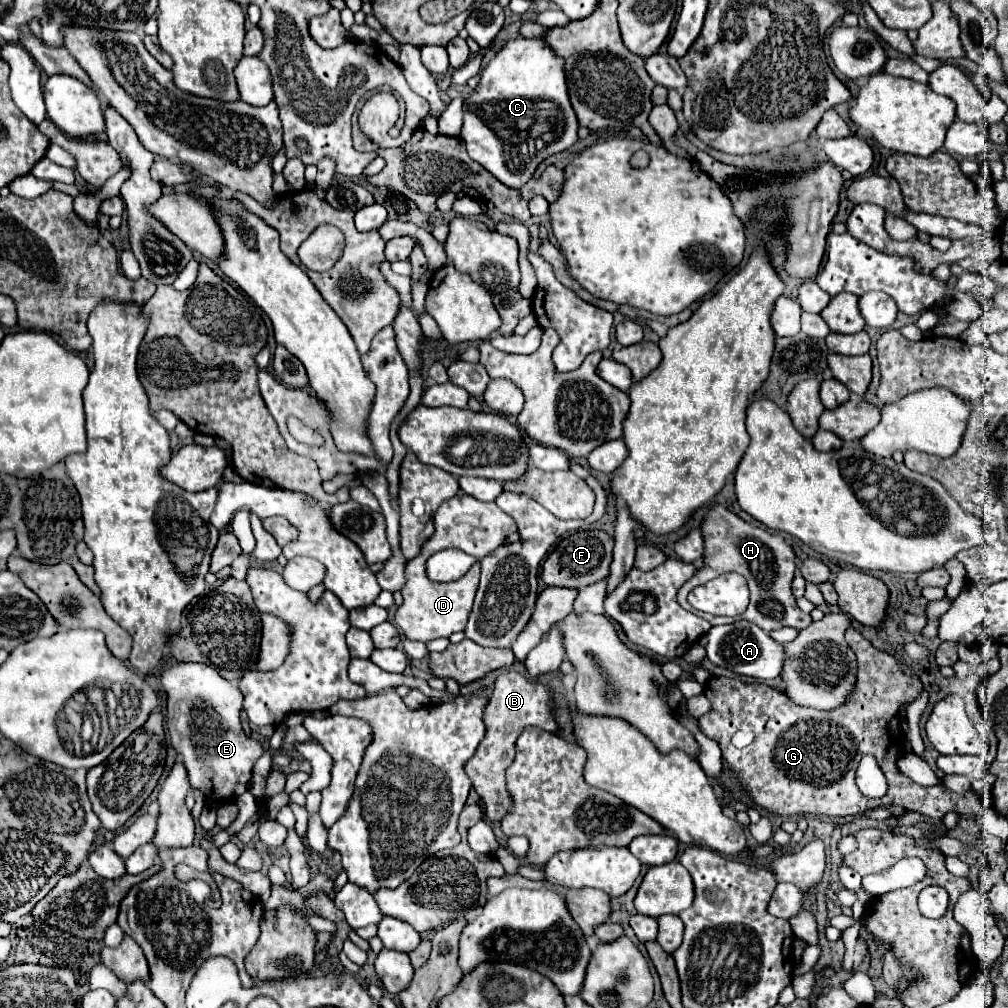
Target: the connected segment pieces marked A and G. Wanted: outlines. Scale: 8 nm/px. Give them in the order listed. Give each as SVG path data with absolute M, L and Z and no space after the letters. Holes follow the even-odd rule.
M738 620L728 626L712 626L708 632L708 646L706 654L712 664L728 668L736 674L754 676L760 680L772 680L782 672L784 666L784 646L772 640L762 628L756 624L750 624L748 620Z
M848 628L846 642L856 654L858 660L858 678L854 684L854 690L850 692L850 698L846 698L846 704L834 708L834 710L814 710L808 706L798 706L786 698L786 692L768 686L768 684L746 684L738 678L710 678L704 684L704 694L712 704L712 710L704 714L700 722L700 730L716 740L722 748L722 758L728 760L732 770L742 780L744 788L750 792L752 800L780 816L794 816L794 814L816 814L816 816L856 816L870 808L878 806L902 806L908 812L918 812L934 820L942 820L946 812L982 812L982 800L974 794L956 794L948 790L946 786L934 786L924 788L914 784L910 778L906 778L898 766L896 760L904 754L902 748L902 730L898 720L898 706L902 702L914 702L920 692L924 690L922 682L916 676L908 676L900 670L894 656L876 650L860 632L854 628ZM864 754L872 754L878 760L880 770L886 774L888 780L888 792L886 796L872 800L866 798L854 784L854 772L858 766L858 760Z

